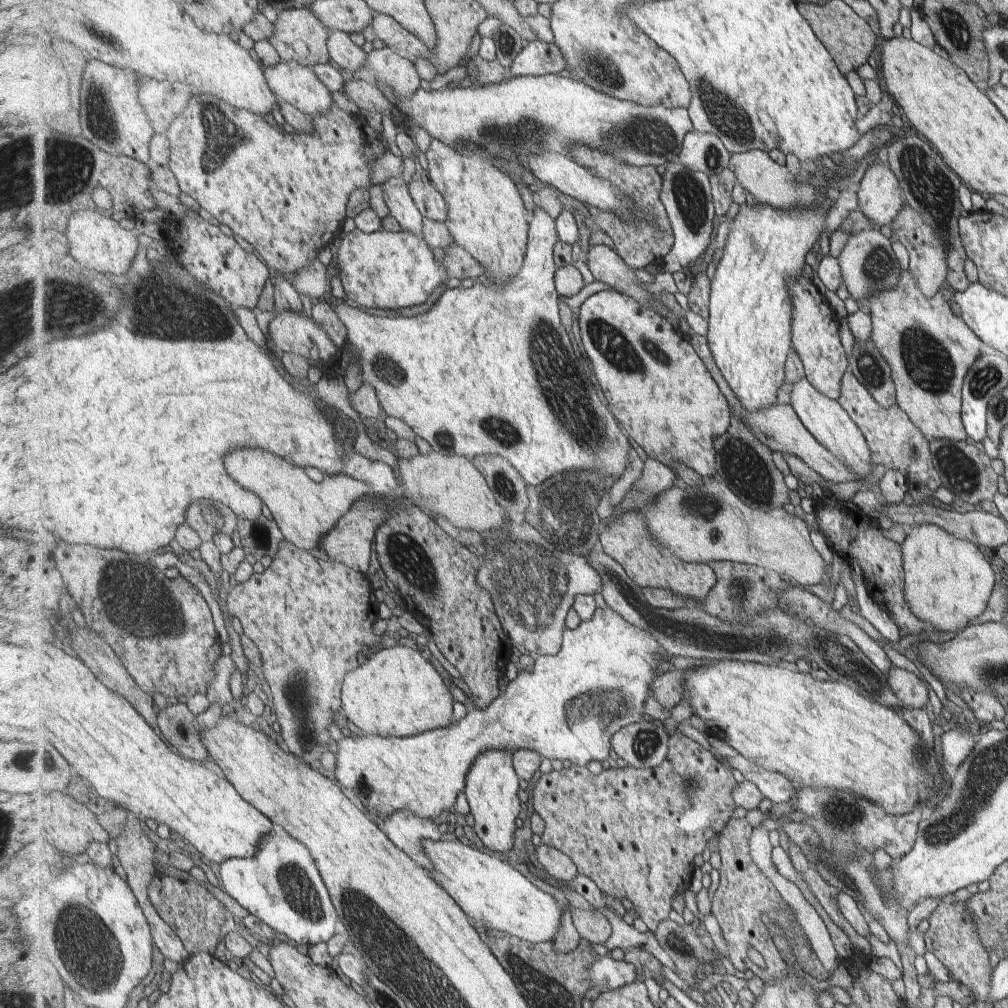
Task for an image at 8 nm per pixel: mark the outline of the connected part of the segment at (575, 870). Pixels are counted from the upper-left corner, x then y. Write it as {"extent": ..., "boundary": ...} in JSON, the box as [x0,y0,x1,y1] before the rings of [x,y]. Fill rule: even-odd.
{"extent":[537,843,580,883],"boundary":[[[542,843],[537,849],[538,858],[552,877],[567,883],[579,878],[580,872],[576,862],[558,848]]]}

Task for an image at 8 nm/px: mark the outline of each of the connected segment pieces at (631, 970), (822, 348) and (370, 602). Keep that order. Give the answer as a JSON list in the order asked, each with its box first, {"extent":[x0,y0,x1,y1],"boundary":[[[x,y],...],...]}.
[{"extent":[590,954,638,992],"boundary":[[[609,954],[591,966],[590,980],[594,986],[597,985],[606,990],[602,992],[614,991],[636,983],[636,978],[638,978],[638,972],[634,964],[611,958]]]},{"extent":[791,276,851,400],"boundary":[[[802,276],[798,281],[792,282],[791,290],[795,299],[793,346],[805,363],[810,382],[823,394],[839,400],[843,396],[844,378],[851,368],[846,346],[842,344],[840,336],[840,319],[837,318],[826,296],[812,280]]]},{"extent":[228,543,380,768],"boundary":[[[288,543],[281,548],[269,569],[265,570],[263,574],[254,573],[247,582],[238,584],[234,588],[234,592],[232,592],[232,596],[230,596],[230,602],[228,602],[230,604],[230,617],[234,614],[234,616],[240,619],[249,640],[252,640],[259,647],[262,655],[264,655],[265,662],[262,668],[274,697],[274,718],[279,721],[283,728],[283,742],[290,752],[296,754],[314,768],[322,766],[320,760],[322,760],[324,752],[336,750],[336,743],[338,742],[328,734],[328,726],[334,723],[334,712],[339,714],[340,710],[343,712],[343,687],[348,674],[360,667],[360,658],[358,658],[360,652],[365,654],[367,648],[380,642],[380,637],[374,634],[374,624],[379,619],[378,600],[374,595],[376,594],[374,592],[376,586],[377,583],[374,582],[374,579],[370,580],[362,571],[355,570],[334,559],[313,560],[312,554],[308,554],[305,550],[299,550],[294,544]]]}]

